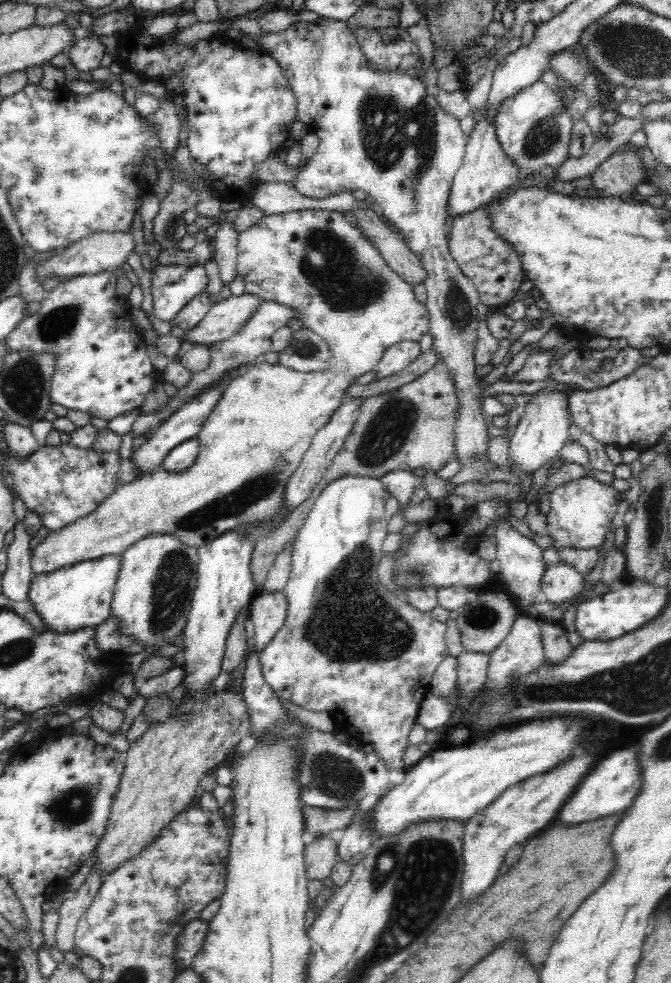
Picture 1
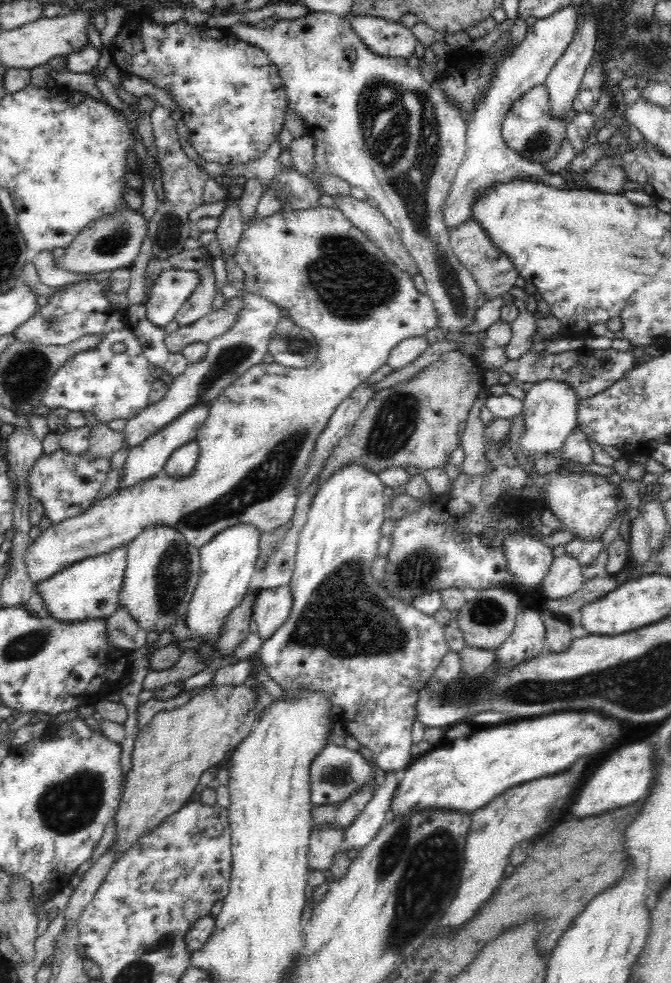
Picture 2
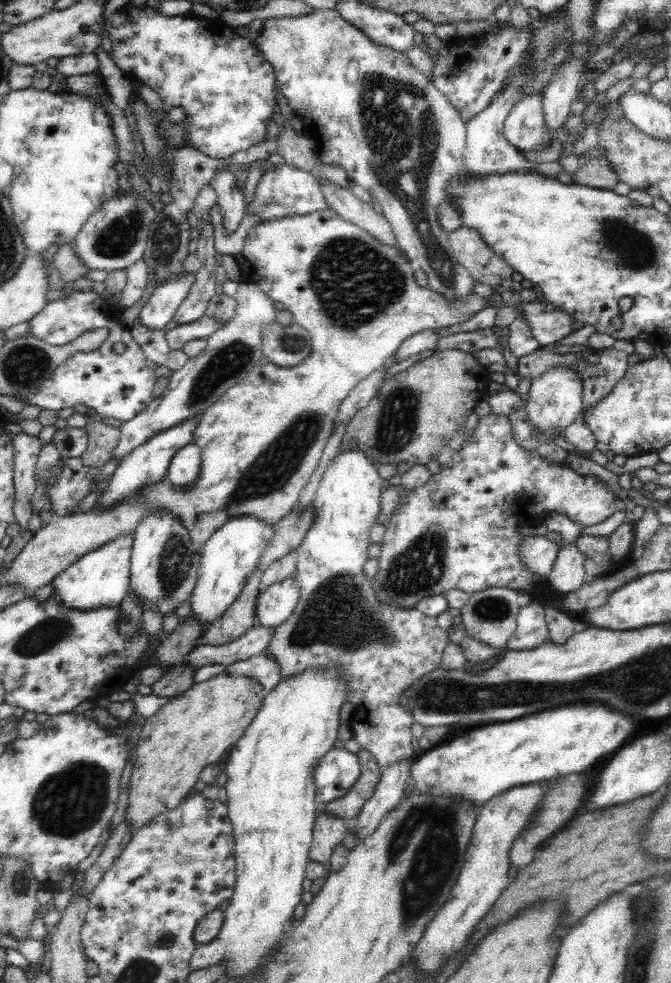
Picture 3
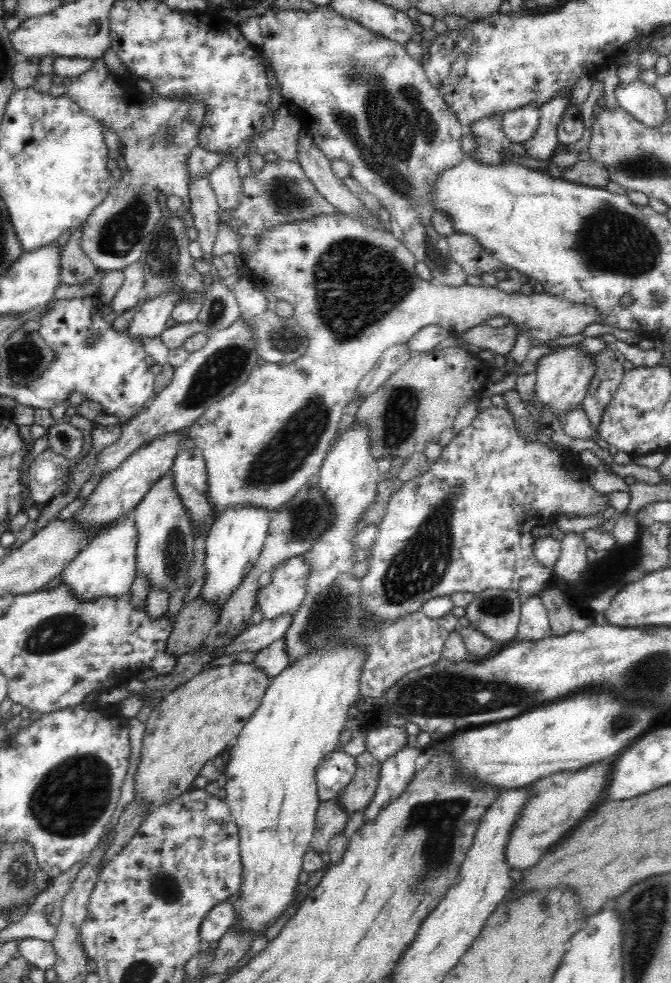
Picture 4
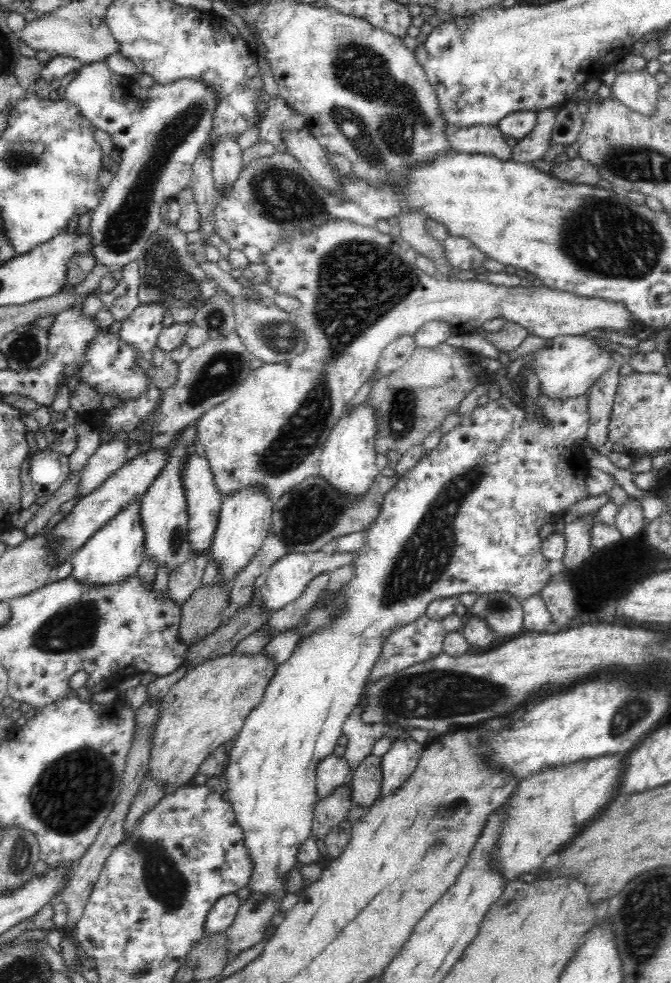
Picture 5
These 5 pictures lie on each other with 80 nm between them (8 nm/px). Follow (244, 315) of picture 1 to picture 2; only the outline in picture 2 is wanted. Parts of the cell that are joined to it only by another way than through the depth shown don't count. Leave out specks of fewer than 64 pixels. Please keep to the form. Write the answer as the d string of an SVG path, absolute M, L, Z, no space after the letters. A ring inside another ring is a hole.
M240 294L226 300L222 308L212 308L200 320L191 325L180 326L178 330L164 337L168 353L181 353L181 350L195 342L209 343L212 339L226 334L239 317L243 309L243 298Z

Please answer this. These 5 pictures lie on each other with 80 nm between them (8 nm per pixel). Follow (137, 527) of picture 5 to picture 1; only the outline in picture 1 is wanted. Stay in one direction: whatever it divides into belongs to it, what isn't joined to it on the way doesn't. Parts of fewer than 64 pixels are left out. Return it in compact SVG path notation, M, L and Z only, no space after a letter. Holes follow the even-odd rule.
M110 554L34 576L26 601L30 601L32 610L42 619L44 630L57 636L72 634L78 630L95 630L109 619L120 562L120 555Z

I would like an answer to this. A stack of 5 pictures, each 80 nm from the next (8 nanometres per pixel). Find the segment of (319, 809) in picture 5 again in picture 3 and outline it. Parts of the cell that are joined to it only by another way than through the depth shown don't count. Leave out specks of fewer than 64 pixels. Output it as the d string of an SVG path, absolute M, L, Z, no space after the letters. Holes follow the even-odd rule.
M319 814L313 828L313 840L309 850L309 860L323 865L331 859L334 847L342 844L347 838L349 823L332 817Z

